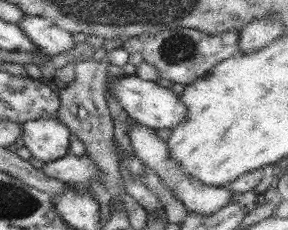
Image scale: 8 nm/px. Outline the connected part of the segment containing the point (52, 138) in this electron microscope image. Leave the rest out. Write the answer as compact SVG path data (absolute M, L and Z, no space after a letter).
M37 118L21 124L20 145L25 146L33 158L48 163L68 153L71 132L55 118Z

